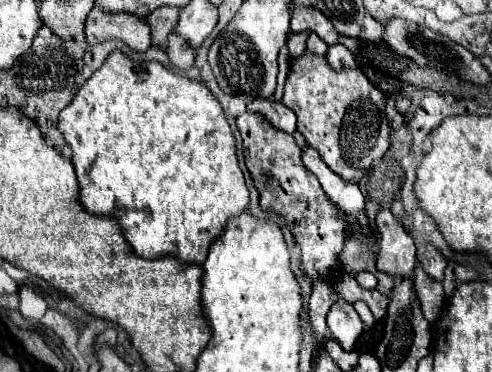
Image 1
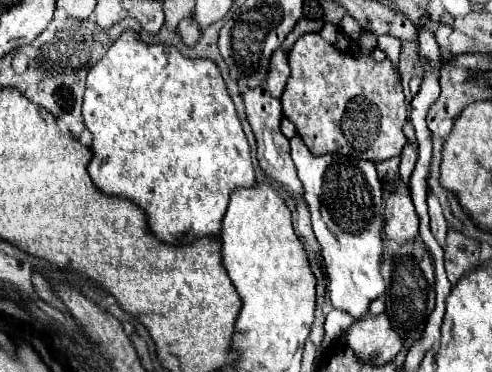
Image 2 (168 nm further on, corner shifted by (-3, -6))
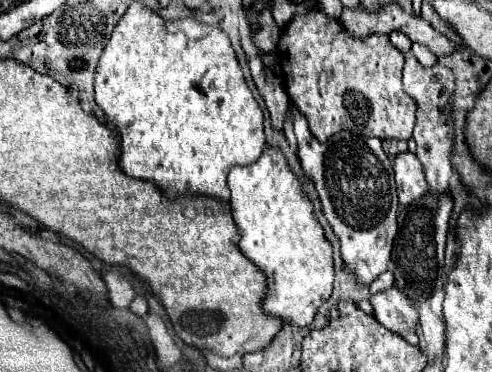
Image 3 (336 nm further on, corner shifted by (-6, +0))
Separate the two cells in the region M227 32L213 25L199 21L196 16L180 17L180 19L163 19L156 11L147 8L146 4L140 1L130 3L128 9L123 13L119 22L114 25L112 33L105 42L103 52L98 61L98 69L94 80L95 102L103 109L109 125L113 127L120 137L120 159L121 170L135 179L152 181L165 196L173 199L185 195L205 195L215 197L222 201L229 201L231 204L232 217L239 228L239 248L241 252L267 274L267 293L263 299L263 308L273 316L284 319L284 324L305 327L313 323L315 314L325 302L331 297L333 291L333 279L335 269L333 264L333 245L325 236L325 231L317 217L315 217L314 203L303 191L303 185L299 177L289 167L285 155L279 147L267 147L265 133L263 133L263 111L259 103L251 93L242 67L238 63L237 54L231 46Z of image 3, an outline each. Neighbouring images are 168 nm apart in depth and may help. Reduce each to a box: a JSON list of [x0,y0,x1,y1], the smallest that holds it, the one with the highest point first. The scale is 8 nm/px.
[[94,1,265,201],[228,146,335,328]]

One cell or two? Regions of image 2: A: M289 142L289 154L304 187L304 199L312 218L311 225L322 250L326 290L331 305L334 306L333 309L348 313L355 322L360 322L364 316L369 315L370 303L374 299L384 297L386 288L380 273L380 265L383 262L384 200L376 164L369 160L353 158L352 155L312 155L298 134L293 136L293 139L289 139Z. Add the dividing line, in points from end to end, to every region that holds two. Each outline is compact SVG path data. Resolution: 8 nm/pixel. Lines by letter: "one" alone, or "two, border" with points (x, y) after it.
A: one

